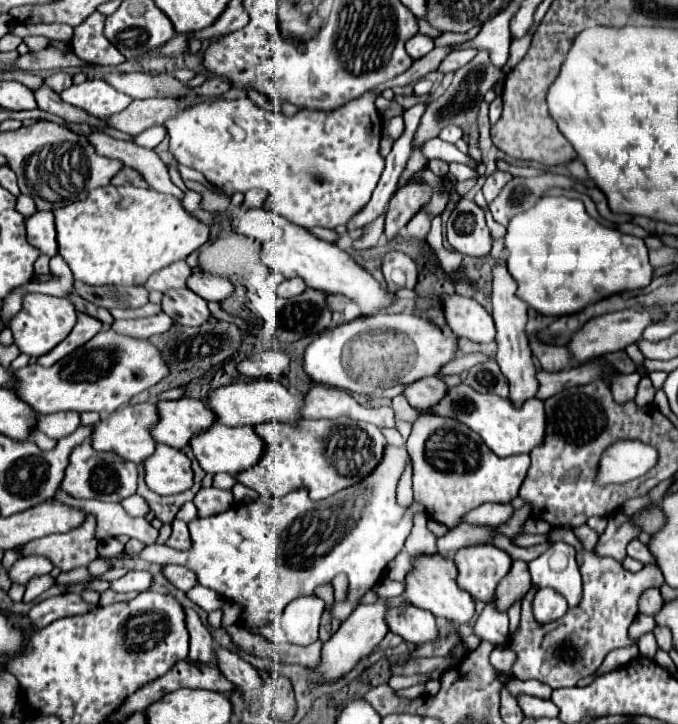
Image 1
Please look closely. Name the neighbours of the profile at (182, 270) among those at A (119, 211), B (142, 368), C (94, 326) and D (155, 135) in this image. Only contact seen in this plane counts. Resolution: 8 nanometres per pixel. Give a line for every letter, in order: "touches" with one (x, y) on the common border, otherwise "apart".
A: touches (163, 269)
B: apart
C: apart
D: apart

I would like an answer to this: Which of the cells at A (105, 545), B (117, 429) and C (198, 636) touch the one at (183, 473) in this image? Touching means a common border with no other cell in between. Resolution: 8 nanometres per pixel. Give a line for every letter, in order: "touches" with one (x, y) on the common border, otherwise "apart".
A: apart
B: touches (151, 453)
C: apart

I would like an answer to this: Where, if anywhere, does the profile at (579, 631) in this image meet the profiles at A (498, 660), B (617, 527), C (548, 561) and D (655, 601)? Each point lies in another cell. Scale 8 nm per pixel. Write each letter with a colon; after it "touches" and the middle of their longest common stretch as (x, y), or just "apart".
A: touches (515, 659)
B: touches (607, 556)
C: touches (581, 582)
D: touches (640, 596)

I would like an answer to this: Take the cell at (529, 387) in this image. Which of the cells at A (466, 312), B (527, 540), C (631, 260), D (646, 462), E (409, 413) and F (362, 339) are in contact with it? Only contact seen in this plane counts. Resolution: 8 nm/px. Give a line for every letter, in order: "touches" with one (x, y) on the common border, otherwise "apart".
A: touches (493, 322)
B: apart
C: touches (517, 285)
D: apart
E: apart
F: apart

